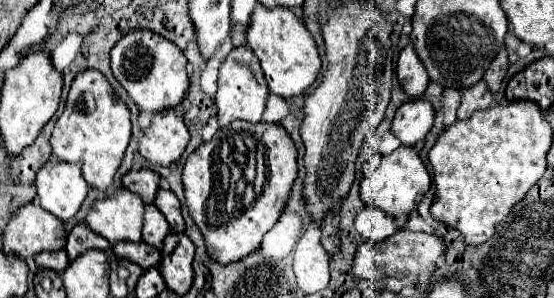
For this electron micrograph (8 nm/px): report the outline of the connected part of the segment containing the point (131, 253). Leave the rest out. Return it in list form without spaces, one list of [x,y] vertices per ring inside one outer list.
[[[144,240],[140,244],[114,244],[112,252],[120,258],[132,260],[136,262],[140,268],[148,270],[152,266],[160,264],[160,250],[158,248],[150,248],[150,244],[144,244]]]

